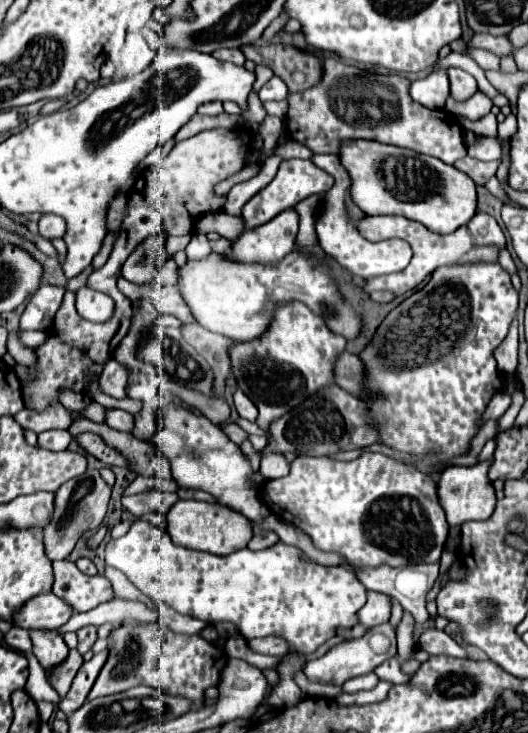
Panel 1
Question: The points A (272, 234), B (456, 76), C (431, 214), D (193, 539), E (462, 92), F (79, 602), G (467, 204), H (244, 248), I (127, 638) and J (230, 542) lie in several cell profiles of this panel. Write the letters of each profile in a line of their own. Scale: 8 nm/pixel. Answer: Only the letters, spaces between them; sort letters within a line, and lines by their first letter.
A H
B E
C G
D J
F
I

